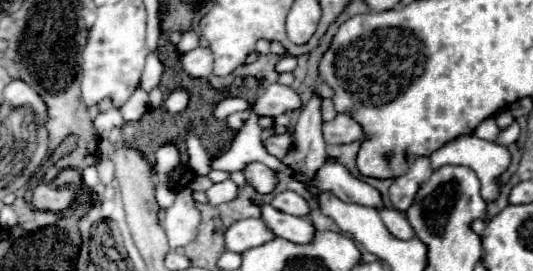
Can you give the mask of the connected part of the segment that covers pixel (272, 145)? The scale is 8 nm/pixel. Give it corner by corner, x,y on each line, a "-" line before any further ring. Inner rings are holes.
284,133
284,135
272,135
264,141
264,149
274,155
274,157
284,157
284,149
288,149
288,145
292,145
292,135

